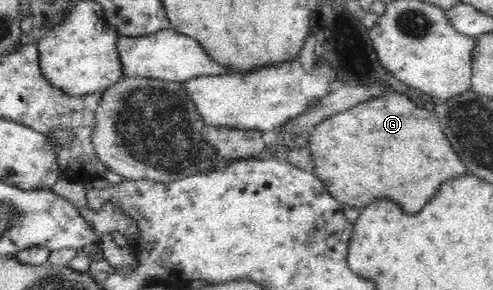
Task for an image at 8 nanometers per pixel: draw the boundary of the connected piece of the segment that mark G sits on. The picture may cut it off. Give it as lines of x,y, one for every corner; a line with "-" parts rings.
391,92
391,94
383,94
383,96
375,96
367,102
361,102
349,110
343,110
343,112
331,113
331,116
327,115
323,120
317,121
310,128
309,143
312,161
312,170
321,179
324,189
331,196
334,196
341,204
347,203
349,205
361,207
363,204
369,204
371,200
379,198
379,196
391,196
395,200
399,200
403,204
403,208
407,208
407,212
419,212
419,208
435,194
435,188
439,186
439,180
447,180
447,176
455,176
455,172
465,172
465,166
463,162
459,160
459,156
455,154
455,150
451,148
451,144
447,142
443,130
439,128
439,120
433,112
421,108
415,100
411,100
409,96
405,96
405,93

